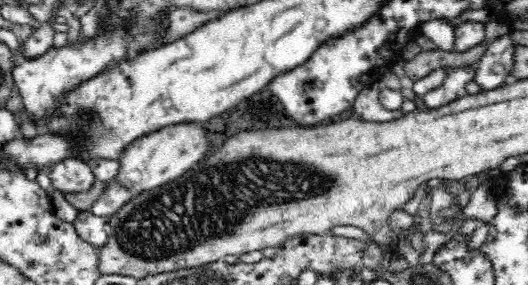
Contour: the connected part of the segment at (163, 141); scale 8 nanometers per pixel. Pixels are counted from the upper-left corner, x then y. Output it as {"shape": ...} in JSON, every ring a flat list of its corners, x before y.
{"shape":[[188,123,163,127,139,137,123,149,123,155,118,159,120,166,115,180,137,195,175,181,179,175,201,163,207,157,207,151,209,141,203,127]]}

